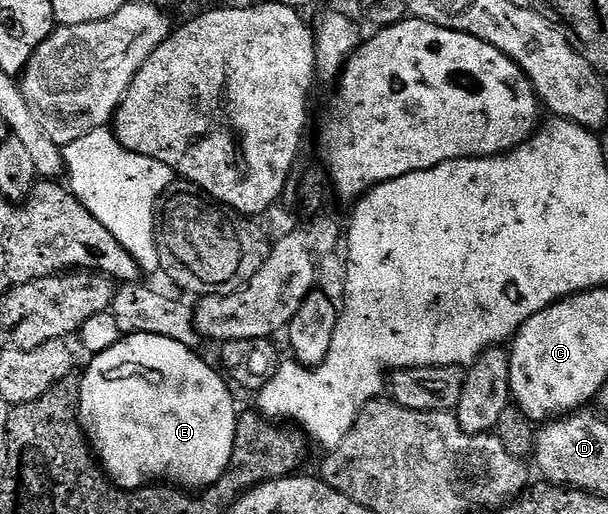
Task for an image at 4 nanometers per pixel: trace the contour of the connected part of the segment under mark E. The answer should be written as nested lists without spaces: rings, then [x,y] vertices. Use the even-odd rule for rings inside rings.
[[[130,334],[91,359],[80,382],[79,425],[104,473],[121,490],[142,490],[163,480],[196,492],[214,485],[226,472],[234,452],[238,409],[221,371],[211,370],[196,353],[164,334]]]

